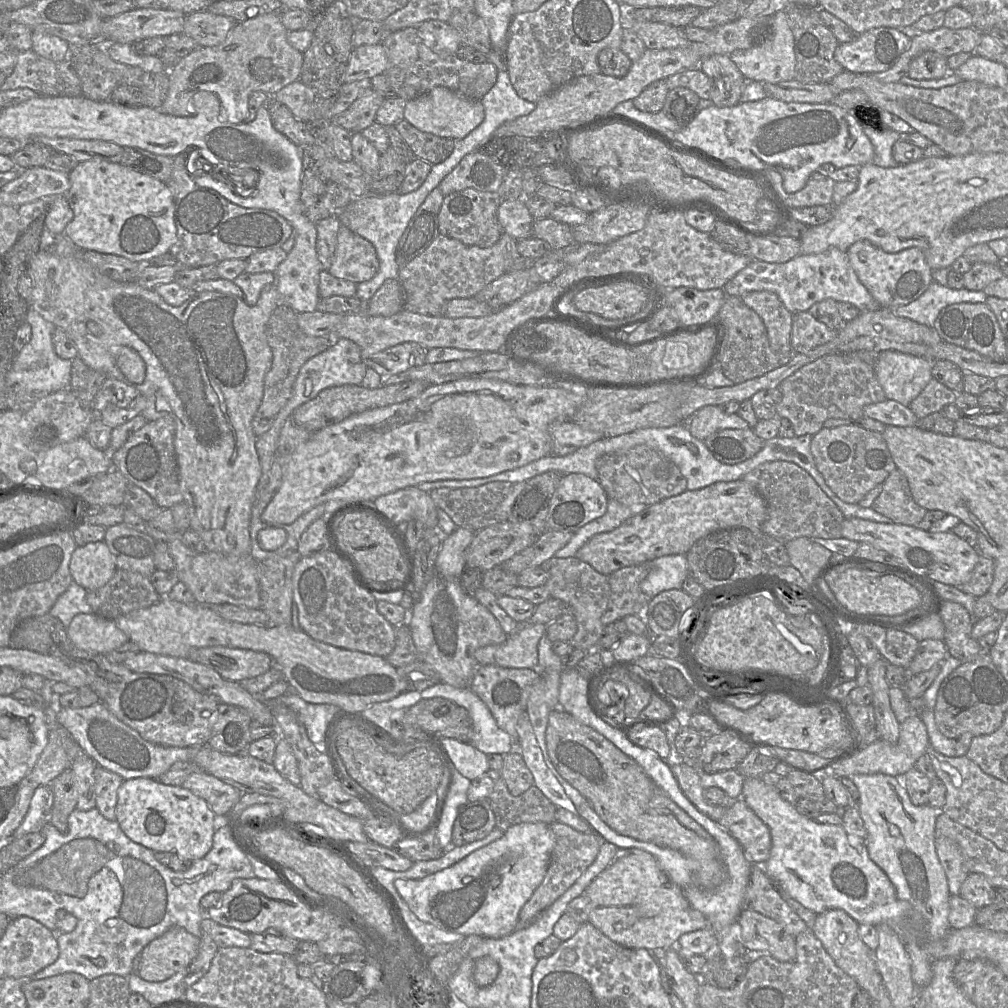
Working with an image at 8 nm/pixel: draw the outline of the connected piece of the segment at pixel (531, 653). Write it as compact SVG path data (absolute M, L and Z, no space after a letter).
M520 624L504 643L477 649L475 659L481 666L537 670L538 644L546 628L545 624Z

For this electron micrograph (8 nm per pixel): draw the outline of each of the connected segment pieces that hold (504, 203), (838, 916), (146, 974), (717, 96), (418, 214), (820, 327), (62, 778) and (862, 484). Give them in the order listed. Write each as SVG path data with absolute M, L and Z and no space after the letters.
M525 198L502 200L497 210L497 218L503 233L514 239L532 237L534 219L526 207Z
M829 909L817 914L812 930L836 965L851 976L860 989L870 995L874 1005L874 999L877 997L883 980L877 969L874 952L861 940L858 926L859 924L844 910Z
M171 927L139 953L137 974L146 981L164 981L189 967L198 954L199 945L199 937L182 927Z
M717 54L705 58L699 68L711 80L710 100L716 107L730 107L740 102L746 79L730 55Z
M436 187L410 219L395 250L399 268L420 255L440 234L438 215L443 198L439 187Z
M809 311L793 313L792 351L793 353L807 353L831 341L837 335L837 331L818 321Z
M72 768L65 769L51 783L54 802L50 824L61 833L68 831L68 817L77 805L77 789Z
M855 422L834 428L822 427L813 435L810 451L827 485L841 500L850 504L858 504L896 468L882 434Z

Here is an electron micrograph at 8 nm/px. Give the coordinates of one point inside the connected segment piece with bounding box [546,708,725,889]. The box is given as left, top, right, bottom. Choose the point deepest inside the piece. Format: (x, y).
(621, 793)

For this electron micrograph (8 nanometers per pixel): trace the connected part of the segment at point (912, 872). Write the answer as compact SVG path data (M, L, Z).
M876 773L849 778L859 791L858 810L867 831L864 845L870 859L887 875L898 898L909 902L920 914L920 920L911 920L901 936L911 960L912 980L921 989L932 978L934 959L927 952L927 944L943 939L951 929L948 881L935 849L935 825L941 809L928 804L915 806L904 788L902 776Z

